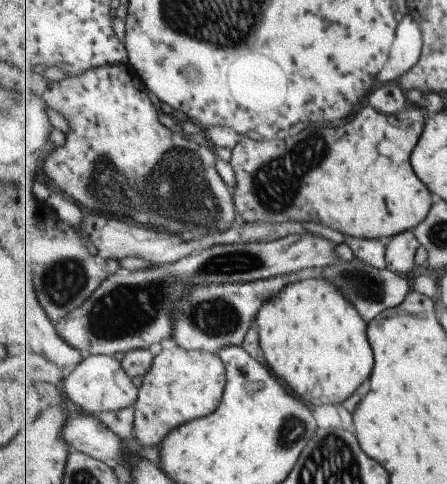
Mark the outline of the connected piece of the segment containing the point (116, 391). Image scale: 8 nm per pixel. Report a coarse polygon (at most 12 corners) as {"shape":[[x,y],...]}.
{"shape":[[89,356],[56,395],[87,414],[135,407],[122,362]]}

